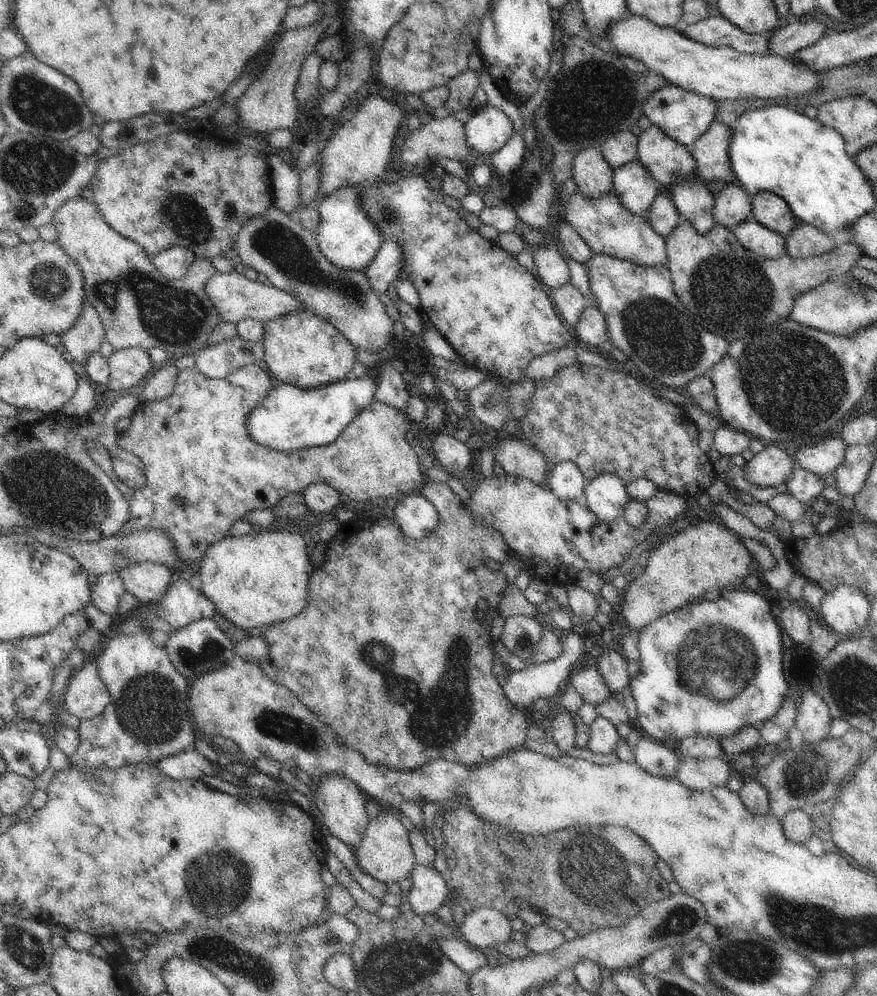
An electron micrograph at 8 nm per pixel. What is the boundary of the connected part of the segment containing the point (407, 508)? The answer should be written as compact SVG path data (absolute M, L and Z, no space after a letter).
M422 492L401 497L394 514L400 530L416 540L428 536L439 521L437 508Z

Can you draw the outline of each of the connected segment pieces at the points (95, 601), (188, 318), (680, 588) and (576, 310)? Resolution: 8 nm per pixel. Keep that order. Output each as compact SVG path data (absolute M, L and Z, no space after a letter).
M106 573L98 577L97 584L91 587L92 604L102 612L115 617L117 606L126 592L123 578L118 573Z
M80 195L69 198L53 214L51 223L59 234L59 245L64 252L82 269L85 286L85 298L94 306L100 315L105 340L115 350L138 347L149 351L158 347L165 350L172 360L187 354L196 354L205 347L205 342L212 329L222 321L216 309L206 296L204 285L217 273L210 259L195 257L183 279L170 280L156 270L151 257L138 243L117 233L104 220L95 202L90 202Z
M713 519L698 521L668 539L645 560L646 565L642 575L635 579L630 578L629 588L623 594L620 615L625 618L631 628L630 631L640 632L645 626L666 613L675 611L688 602L701 600L704 598L704 594L708 594L709 597L714 588L720 590L720 588L742 587L742 582L748 575L748 568L750 568L753 556L748 552L741 538L724 522Z
M570 281L549 293L559 316L570 329L575 328L581 312L589 306L589 300Z

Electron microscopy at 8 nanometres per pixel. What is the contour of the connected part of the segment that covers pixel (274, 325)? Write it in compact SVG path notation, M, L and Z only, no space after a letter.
M302 307L281 317L264 322L262 341L264 366L273 381L303 389L329 385L351 375L354 346L325 318Z

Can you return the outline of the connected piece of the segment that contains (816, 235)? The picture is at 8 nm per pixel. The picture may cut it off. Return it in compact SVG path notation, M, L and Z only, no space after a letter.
M798 223L785 237L787 253L792 258L817 257L836 247L832 238L814 225Z

